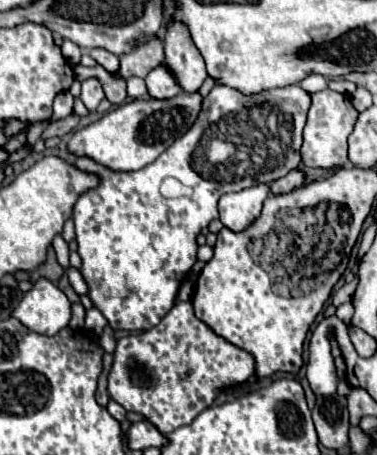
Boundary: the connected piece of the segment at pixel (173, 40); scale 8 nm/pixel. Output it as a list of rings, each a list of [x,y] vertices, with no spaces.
[[[174,21],[166,29],[164,35],[164,61],[162,65],[174,75],[178,87],[184,93],[194,93],[202,85],[202,81],[208,77],[204,59],[194,47],[188,29]]]

